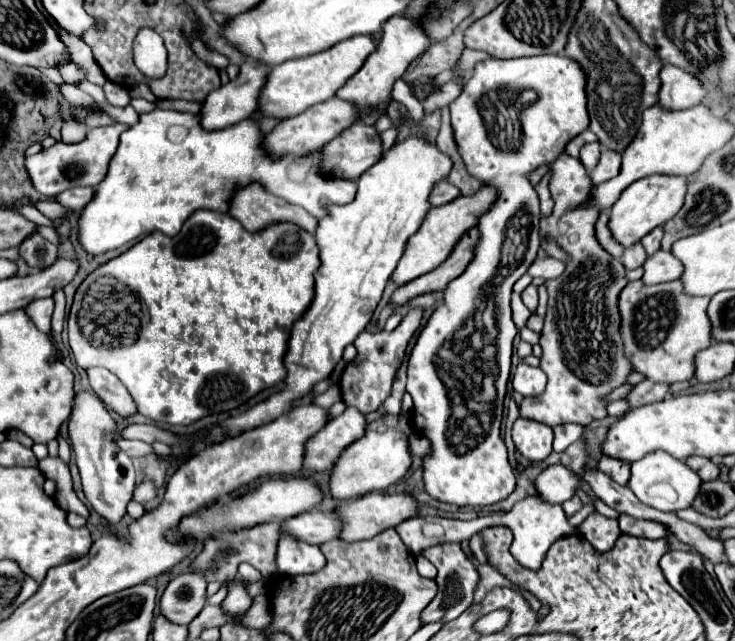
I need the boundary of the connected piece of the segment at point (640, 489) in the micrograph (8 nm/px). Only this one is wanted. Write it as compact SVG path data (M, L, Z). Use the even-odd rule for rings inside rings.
M654 450L644 458L632 462L632 476L628 480L628 488L646 506L652 506L662 512L678 512L678 510L690 508L690 504L694 502L700 490L700 478L684 462L672 458L668 452Z

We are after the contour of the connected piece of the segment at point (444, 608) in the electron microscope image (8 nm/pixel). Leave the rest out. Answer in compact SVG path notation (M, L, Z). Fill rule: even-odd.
M446 542L446 544L440 544L440 546L430 546L428 550L422 550L420 554L438 568L438 576L436 576L438 594L424 608L422 622L424 624L430 624L430 622L450 622L456 616L460 616L472 604L472 594L474 594L476 584L480 580L478 570L472 564L472 560L464 554L464 550L462 550L462 546L458 542Z

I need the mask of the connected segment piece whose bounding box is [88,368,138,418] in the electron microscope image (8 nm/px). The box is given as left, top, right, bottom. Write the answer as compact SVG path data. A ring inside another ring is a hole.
M90 368L88 370L88 378L90 378L90 386L92 390L100 396L100 400L114 410L118 416L128 418L138 414L136 404L132 400L132 396L128 394L126 386L108 370L104 368Z

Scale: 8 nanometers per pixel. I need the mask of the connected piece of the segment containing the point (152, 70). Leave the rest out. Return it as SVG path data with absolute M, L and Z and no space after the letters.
M142 28L133 42L134 63L148 78L160 78L166 72L166 48L151 28Z

